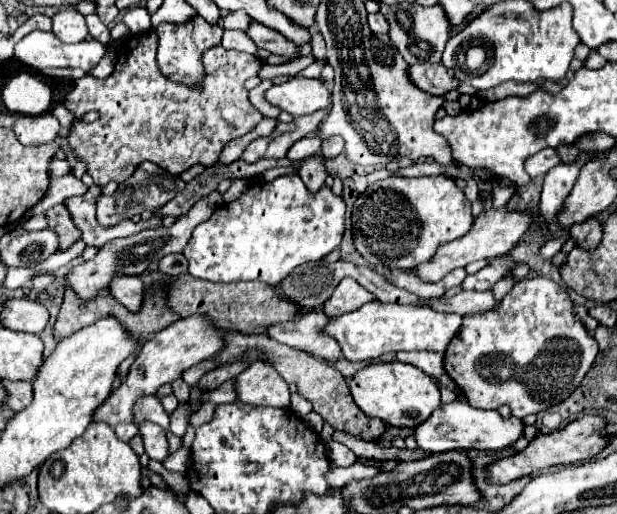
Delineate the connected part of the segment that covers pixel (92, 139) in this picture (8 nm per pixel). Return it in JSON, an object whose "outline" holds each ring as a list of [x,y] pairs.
{"outline":[[[155,31],[133,35],[119,51],[109,77],[97,79],[85,75],[75,81],[73,91],[65,97],[65,107],[73,111],[75,117],[87,111],[101,115],[93,123],[75,123],[69,135],[71,149],[77,153],[77,159],[87,161],[87,173],[99,187],[113,179],[119,183],[129,179],[145,161],[159,165],[171,175],[181,175],[197,163],[211,167],[231,139],[249,133],[263,119],[249,103],[245,91],[245,81],[255,77],[261,67],[255,55],[227,51],[217,45],[203,55],[207,73],[201,85],[203,89],[187,89],[163,77],[157,69],[155,53]]]}

